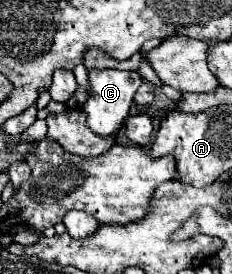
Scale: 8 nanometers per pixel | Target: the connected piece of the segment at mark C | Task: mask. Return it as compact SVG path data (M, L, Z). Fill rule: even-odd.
M89 69L89 93L87 101L83 105L83 111L87 113L87 125L97 135L111 135L121 125L123 119L129 113L129 107L133 103L133 97L143 83L141 75L137 71L119 71L119 69Z

